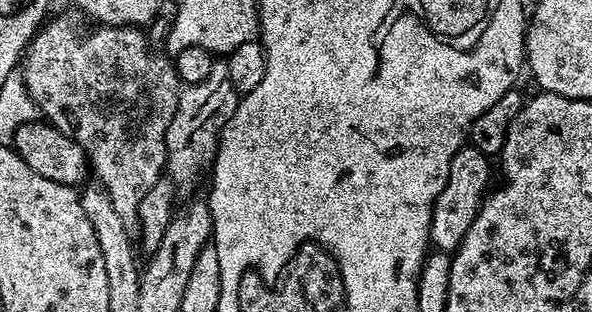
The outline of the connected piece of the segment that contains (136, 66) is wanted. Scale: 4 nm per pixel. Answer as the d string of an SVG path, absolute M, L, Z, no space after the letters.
M51 17L49 21L39 29L38 33L34 35L34 38L26 48L24 65L20 70L21 76L26 82L26 91L30 93L30 99L34 102L35 107L40 111L41 117L45 119L45 121L49 122L51 126L55 126L60 132L64 132L64 136L76 140L76 144L80 144L80 148L87 154L93 171L95 168L99 176L102 177L99 178L100 185L109 192L112 205L116 208L120 220L124 220L124 228L131 236L137 235L140 200L144 200L145 194L148 193L148 188L152 188L152 184L156 184L156 180L163 177L166 168L166 137L168 136L168 124L172 124L172 116L176 112L176 104L178 103L178 95L180 93L178 69L174 67L173 61L171 61L165 53L156 53L155 47L150 45L147 35L143 33L139 27L99 25L97 28L94 28L98 30L89 30L89 28L85 26L87 23L83 21L81 17L78 17L79 19L53 18L54 17Z

